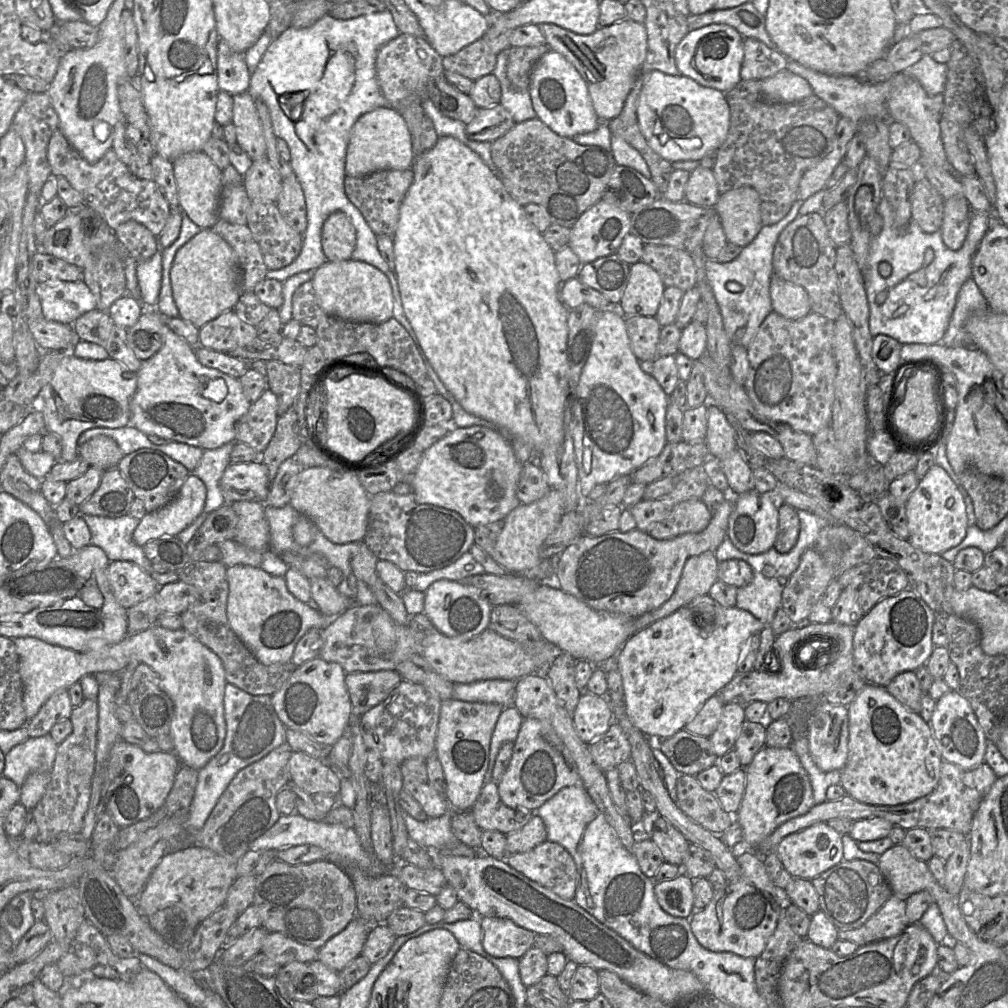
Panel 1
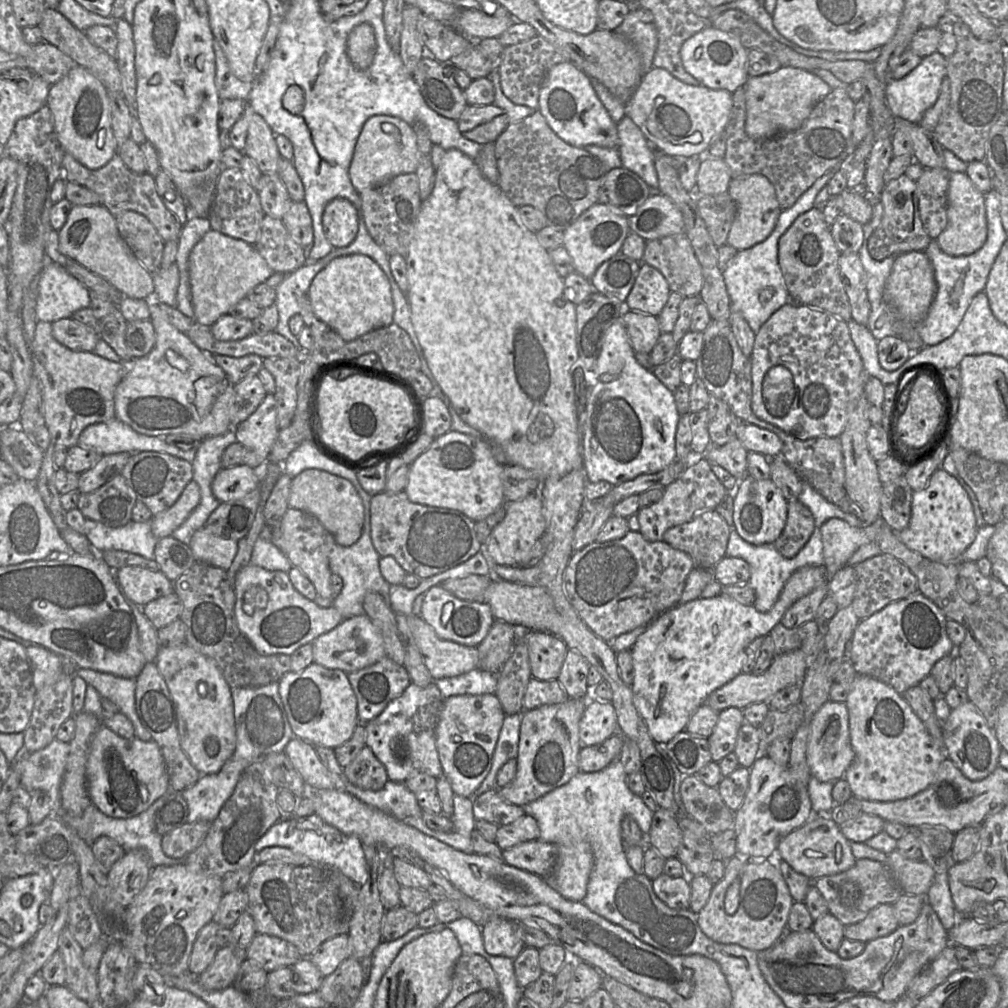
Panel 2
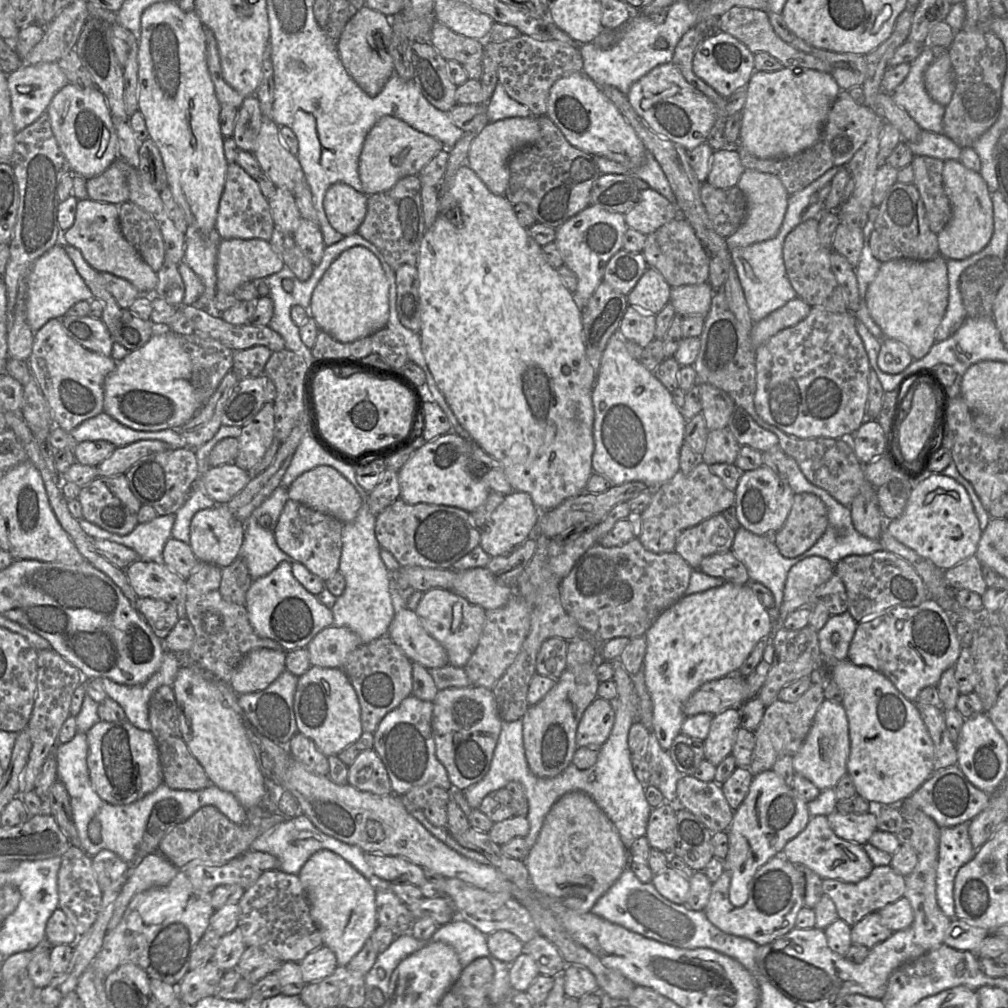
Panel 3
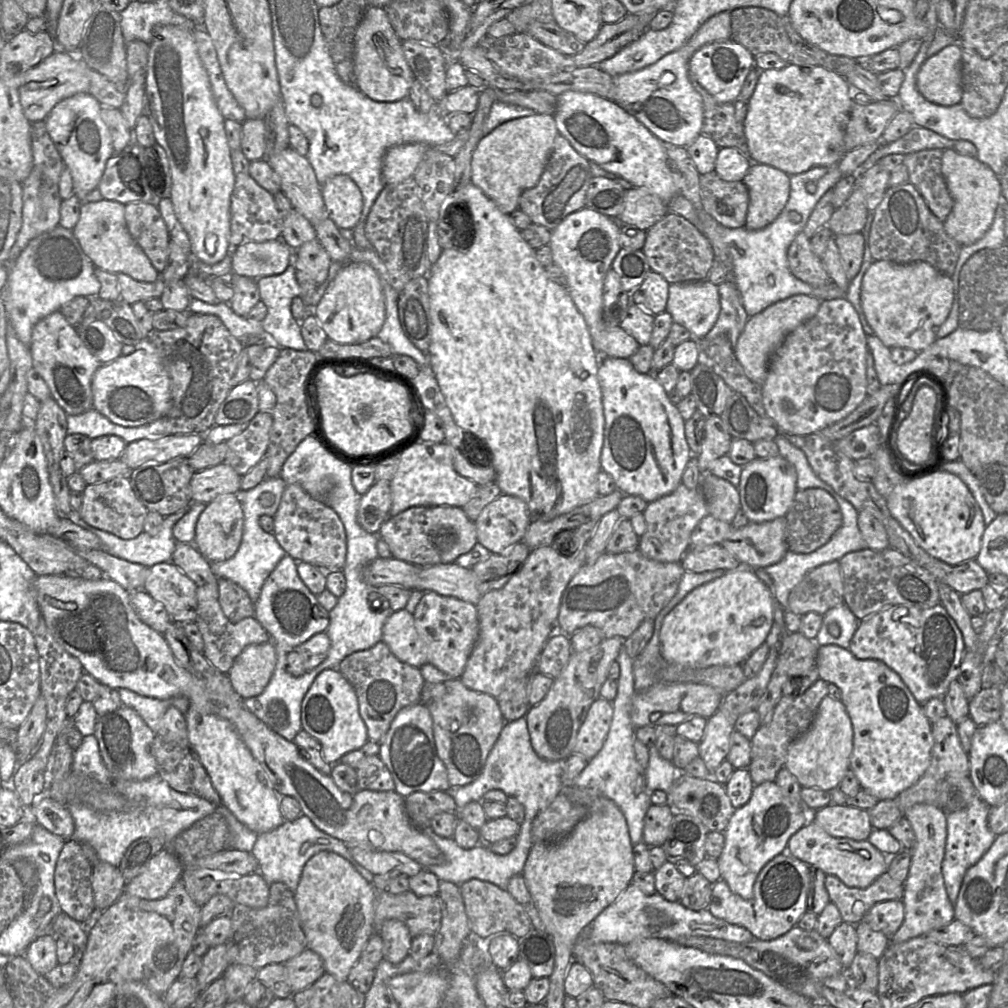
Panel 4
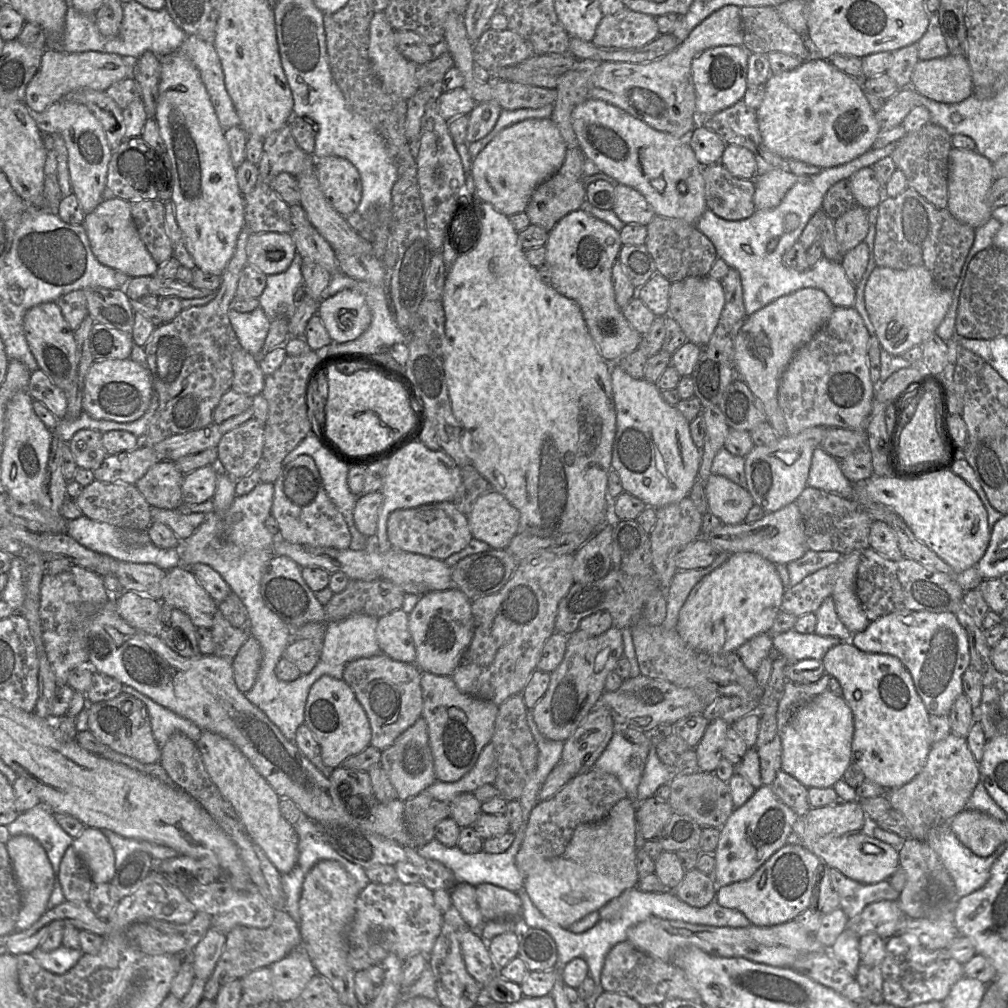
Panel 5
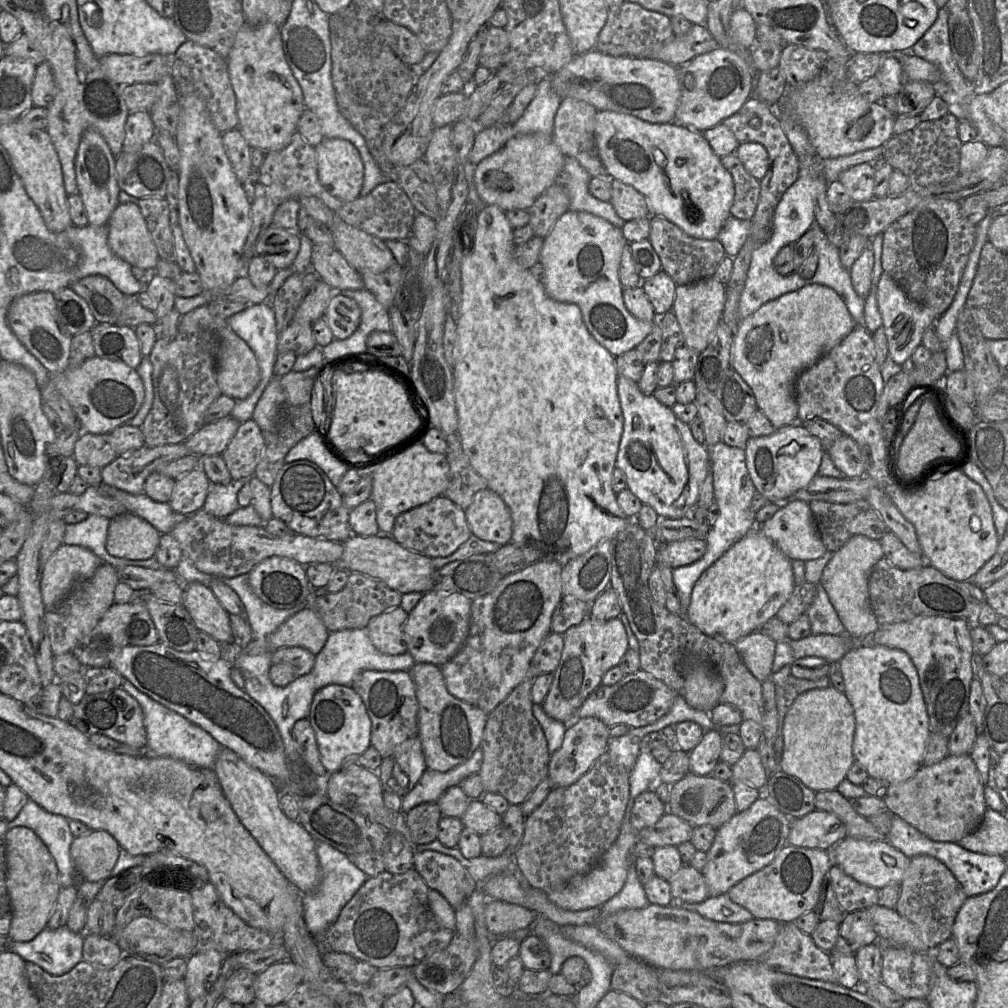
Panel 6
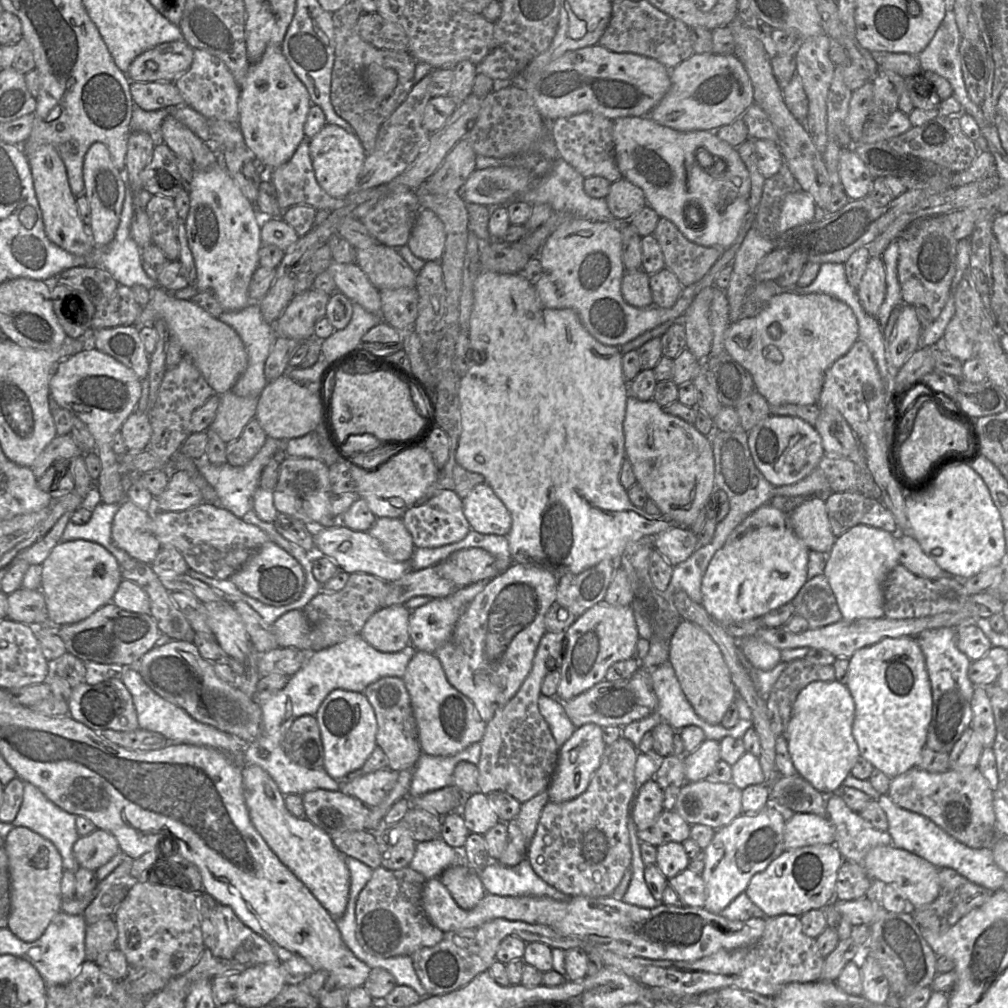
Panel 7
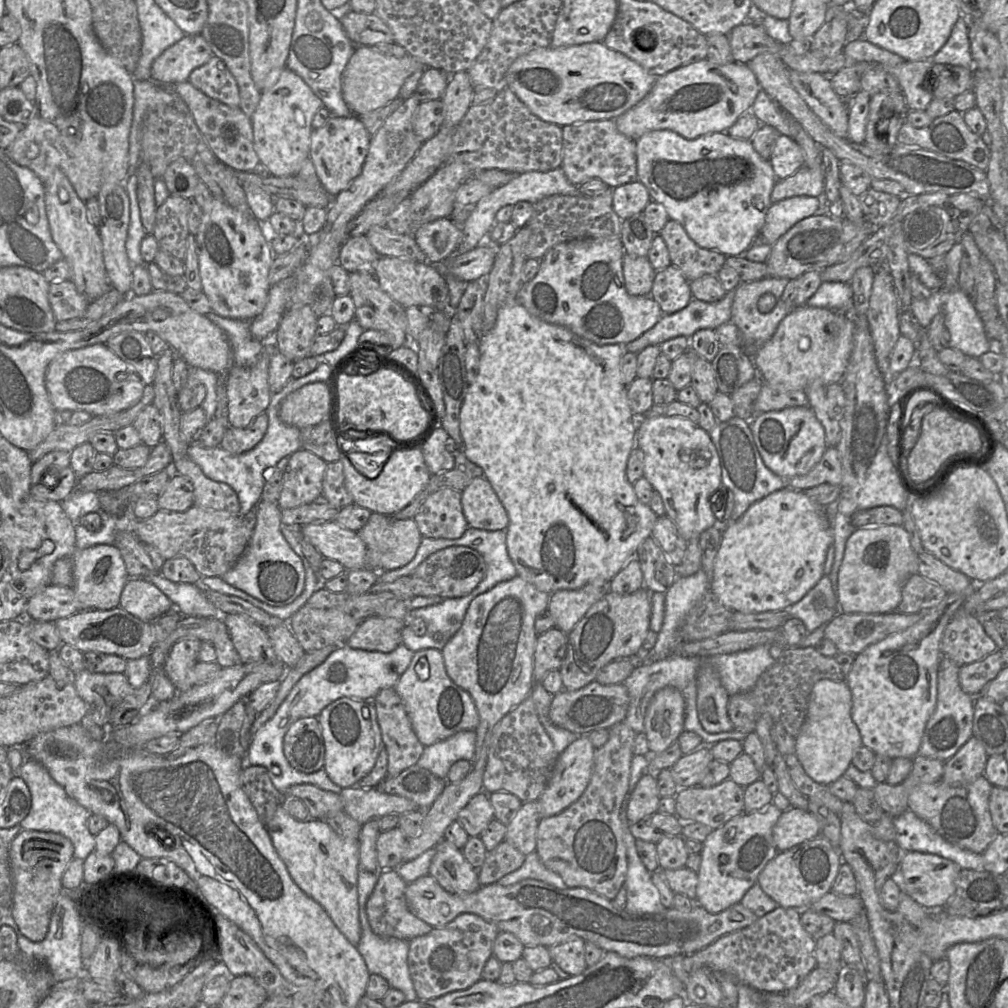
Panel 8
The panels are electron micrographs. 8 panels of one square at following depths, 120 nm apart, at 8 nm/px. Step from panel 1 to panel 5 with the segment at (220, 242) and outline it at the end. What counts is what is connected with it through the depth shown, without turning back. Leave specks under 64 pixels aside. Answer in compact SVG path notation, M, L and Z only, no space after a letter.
M264 232L249 236L246 253L247 265L272 275L289 268L296 248L291 233Z

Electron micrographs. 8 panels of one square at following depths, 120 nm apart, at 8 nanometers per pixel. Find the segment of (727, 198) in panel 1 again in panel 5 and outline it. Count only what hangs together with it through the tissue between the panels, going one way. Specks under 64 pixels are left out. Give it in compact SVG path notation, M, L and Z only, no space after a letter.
M771 170L754 179L754 205L756 210L772 209L780 204L788 190L798 181L789 171Z

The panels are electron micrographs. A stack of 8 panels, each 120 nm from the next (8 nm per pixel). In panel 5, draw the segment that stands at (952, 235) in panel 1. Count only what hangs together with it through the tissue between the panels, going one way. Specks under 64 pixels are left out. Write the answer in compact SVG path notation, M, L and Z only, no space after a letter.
M952 148L949 152L948 205L947 209L958 221L975 229L992 217L988 193L995 181L991 161L976 150Z

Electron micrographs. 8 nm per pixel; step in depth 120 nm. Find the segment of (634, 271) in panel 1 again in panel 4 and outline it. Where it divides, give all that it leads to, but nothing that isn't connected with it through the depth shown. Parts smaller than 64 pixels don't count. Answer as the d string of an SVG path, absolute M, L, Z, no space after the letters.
M651 271L642 284L630 294L630 303L634 303L652 315L666 311L670 283L660 274Z

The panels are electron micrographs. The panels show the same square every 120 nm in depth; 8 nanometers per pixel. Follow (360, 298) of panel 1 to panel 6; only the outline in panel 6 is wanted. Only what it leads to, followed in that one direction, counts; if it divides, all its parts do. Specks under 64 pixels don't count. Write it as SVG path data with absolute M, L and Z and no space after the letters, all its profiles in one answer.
M334 292L324 318L335 339L347 339L360 324L361 309L353 299Z

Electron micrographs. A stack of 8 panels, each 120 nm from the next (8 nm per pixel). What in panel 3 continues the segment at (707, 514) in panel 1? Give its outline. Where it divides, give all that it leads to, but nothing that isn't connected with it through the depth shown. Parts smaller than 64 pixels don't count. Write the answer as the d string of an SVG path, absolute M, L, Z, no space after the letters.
M722 513L715 514L693 527L685 529L676 540L675 552L693 570L699 570L705 557L729 551L734 536L735 530Z

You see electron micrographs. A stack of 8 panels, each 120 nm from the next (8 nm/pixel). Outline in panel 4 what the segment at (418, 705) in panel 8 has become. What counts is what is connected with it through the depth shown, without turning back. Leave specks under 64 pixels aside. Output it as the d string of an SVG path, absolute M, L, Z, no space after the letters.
M459 678L430 684L427 708L432 718L433 737L450 786L464 786L482 773L487 757L503 729L505 720L497 700L486 693L468 689Z

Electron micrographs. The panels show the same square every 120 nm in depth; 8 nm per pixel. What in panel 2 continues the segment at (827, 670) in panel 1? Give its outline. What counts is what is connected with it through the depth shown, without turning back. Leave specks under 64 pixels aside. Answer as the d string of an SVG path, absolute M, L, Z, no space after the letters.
M800 649L775 656L772 664L764 673L760 675L740 673L722 687L711 692L703 704L721 712L730 707L744 709L753 703L768 702L781 689L800 685L807 669L805 654Z

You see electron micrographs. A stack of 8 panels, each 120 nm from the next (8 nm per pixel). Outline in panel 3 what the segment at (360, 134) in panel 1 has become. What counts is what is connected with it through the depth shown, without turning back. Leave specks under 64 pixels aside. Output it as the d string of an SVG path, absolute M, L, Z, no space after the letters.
M392 116L381 117L365 137L359 156L358 173L364 192L370 196L391 189L400 179L418 175L440 151L446 149L437 139L410 127Z

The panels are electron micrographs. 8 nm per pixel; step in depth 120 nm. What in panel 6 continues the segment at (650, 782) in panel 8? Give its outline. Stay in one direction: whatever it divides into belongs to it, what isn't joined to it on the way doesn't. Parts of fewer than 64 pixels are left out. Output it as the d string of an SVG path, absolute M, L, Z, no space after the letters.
M654 788L641 793L634 801L630 823L638 833L653 826L668 811L667 805L660 800Z

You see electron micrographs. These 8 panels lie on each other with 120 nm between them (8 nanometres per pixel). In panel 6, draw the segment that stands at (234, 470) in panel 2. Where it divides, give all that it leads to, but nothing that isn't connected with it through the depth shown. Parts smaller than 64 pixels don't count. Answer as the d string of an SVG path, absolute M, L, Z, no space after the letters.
M197 467L175 479L172 496L168 502L171 508L181 514L190 515L202 509L210 486L210 480L201 467Z

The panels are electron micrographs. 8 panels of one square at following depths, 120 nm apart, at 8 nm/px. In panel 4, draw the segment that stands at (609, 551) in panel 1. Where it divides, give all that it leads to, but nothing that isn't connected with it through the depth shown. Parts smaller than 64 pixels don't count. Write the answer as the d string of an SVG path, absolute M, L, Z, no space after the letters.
M637 549L631 552L612 554L604 552L593 564L583 564L568 582L559 605L557 628L566 635L586 625L598 628L603 638L620 636L628 638L647 619L655 619L661 609L677 592L685 572L681 562L659 562L649 559Z

